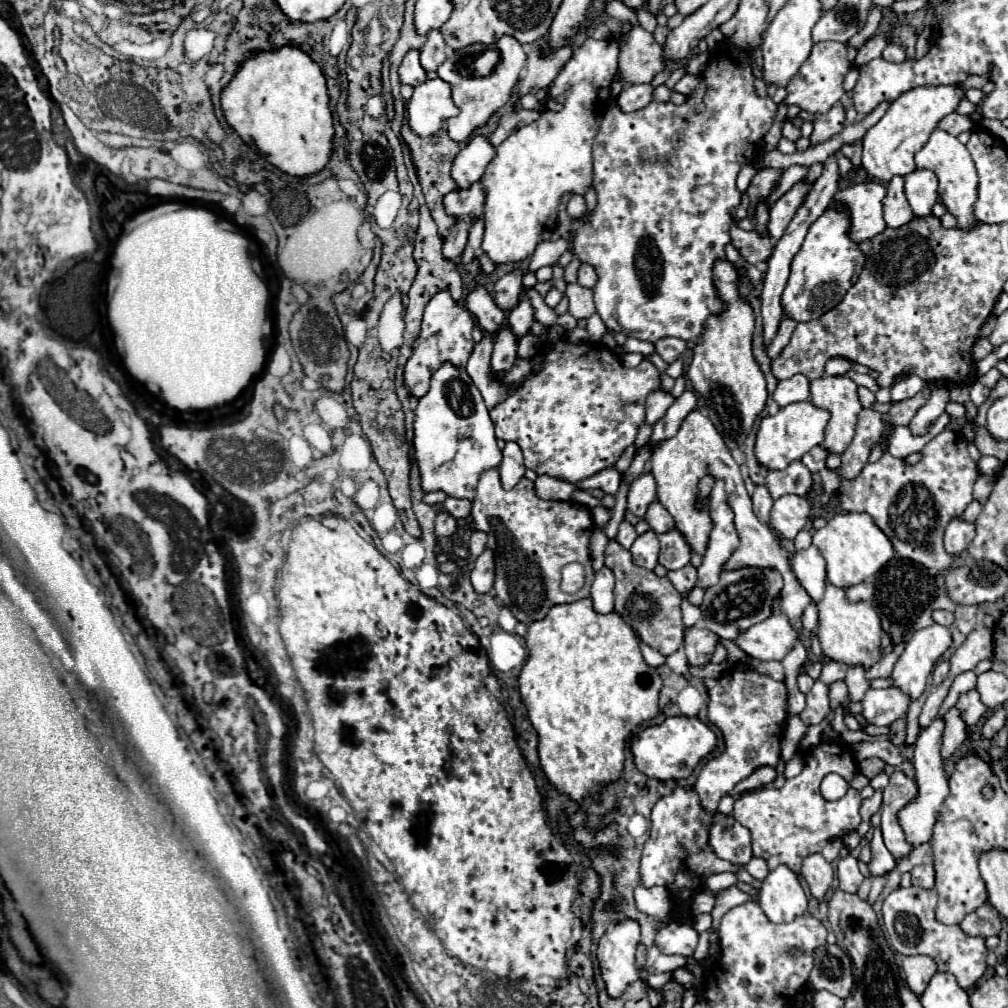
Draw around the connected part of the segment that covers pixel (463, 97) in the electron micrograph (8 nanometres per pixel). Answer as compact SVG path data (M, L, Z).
M501 36L493 46L499 52L499 62L495 64L493 72L485 78L485 76L475 76L471 72L473 62L479 54L485 52L485 46L481 44L473 44L473 46L465 46L461 50L455 50L453 54L449 54L449 58L445 58L445 62L437 68L437 76L443 82L449 82L451 86L451 94L453 94L453 104L459 108L459 114L455 118L449 118L449 122L445 122L445 130L449 134L449 138L453 138L455 142L463 142L467 140L475 128L483 126L491 114L501 108L505 102L511 100L511 90L515 86L515 82L519 80L521 68L525 66L525 52L521 48L521 44L513 38L513 36Z

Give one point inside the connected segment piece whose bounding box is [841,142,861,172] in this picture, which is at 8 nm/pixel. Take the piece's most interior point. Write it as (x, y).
(853, 151)

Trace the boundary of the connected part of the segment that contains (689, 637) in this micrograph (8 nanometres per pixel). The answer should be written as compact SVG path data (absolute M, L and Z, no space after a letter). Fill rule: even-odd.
M685 628L685 640L683 640L683 650L687 654L687 660L691 666L701 666L701 664L707 664L709 658L713 656L715 652L715 646L717 646L719 638L705 630L705 628Z

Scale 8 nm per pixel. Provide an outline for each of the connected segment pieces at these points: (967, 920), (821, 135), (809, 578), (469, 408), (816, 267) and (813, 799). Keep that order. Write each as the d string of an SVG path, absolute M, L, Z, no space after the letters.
M979 906L975 912L967 914L961 920L961 930L969 936L981 936L981 938L989 938L989 936L997 936L1001 930L1001 916L999 912L991 906Z
M835 104L829 112L825 114L815 114L813 116L813 134L811 134L811 144L821 144L829 140L833 134L841 132L845 126L845 110L841 104Z
M815 546L797 550L793 554L793 572L811 600L817 604L825 592L825 560Z
M443 364L431 376L431 388L415 410L413 448L421 474L421 488L425 492L441 490L451 498L473 500L479 476L499 466L501 450L493 434L489 410L465 368Z
M829 206L825 214L817 218L817 222L813 222L801 244L801 250L795 254L791 262L789 282L781 296L783 316L793 318L795 322L815 320L821 314L835 308L845 296L845 292L857 282L865 256L859 252L857 244L849 240L847 232L849 214L839 206Z
M823 742L811 750L811 756L805 758L803 772L785 780L781 788L759 788L735 800L733 818L737 818L737 822L751 832L753 856L765 858L769 870L783 864L799 874L801 860L805 856L821 852L829 840L841 838L861 824L861 796L855 788L849 788L847 794L835 802L827 802L819 794L819 784L829 772L839 774L847 782L853 780L857 774L857 764L849 748L829 748L829 742Z

